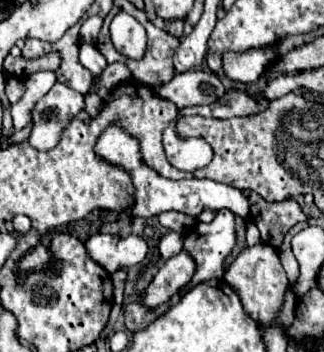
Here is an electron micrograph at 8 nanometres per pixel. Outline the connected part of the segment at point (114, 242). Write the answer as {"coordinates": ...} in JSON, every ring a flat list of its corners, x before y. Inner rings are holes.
{"coordinates":[[93,235,87,239,85,247,87,253,109,273,137,265,147,255,147,241,139,235,127,235,125,239,113,235]]}

